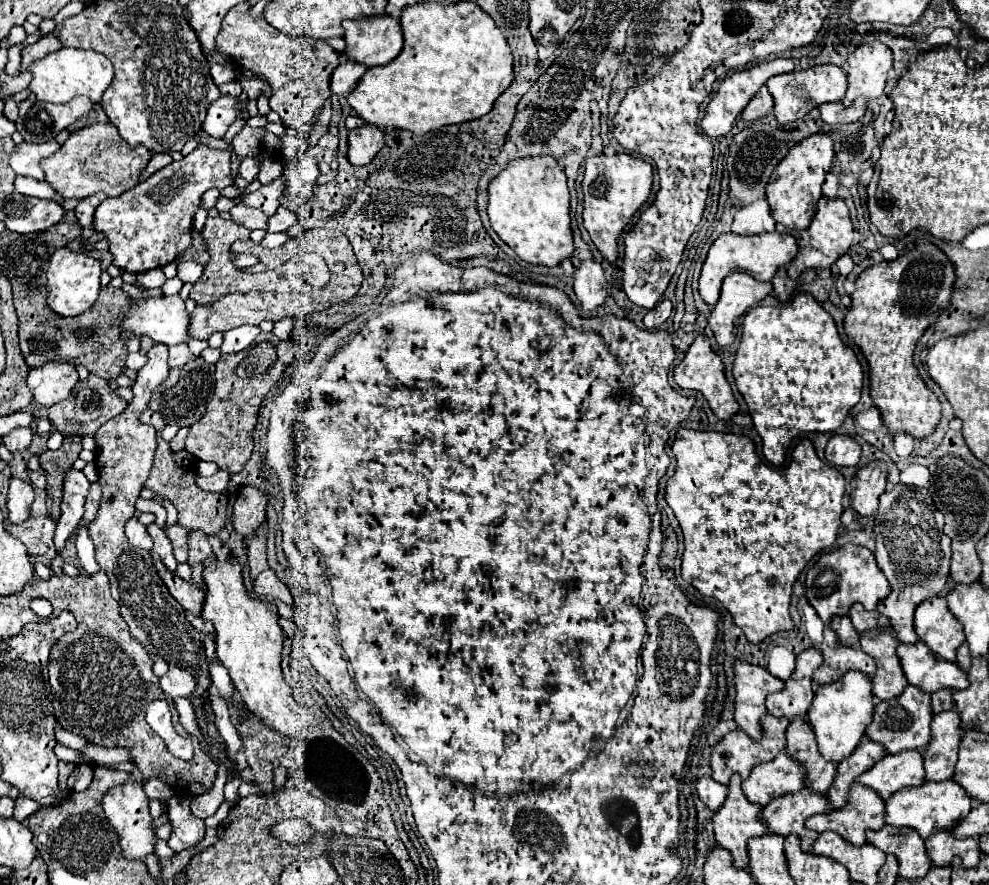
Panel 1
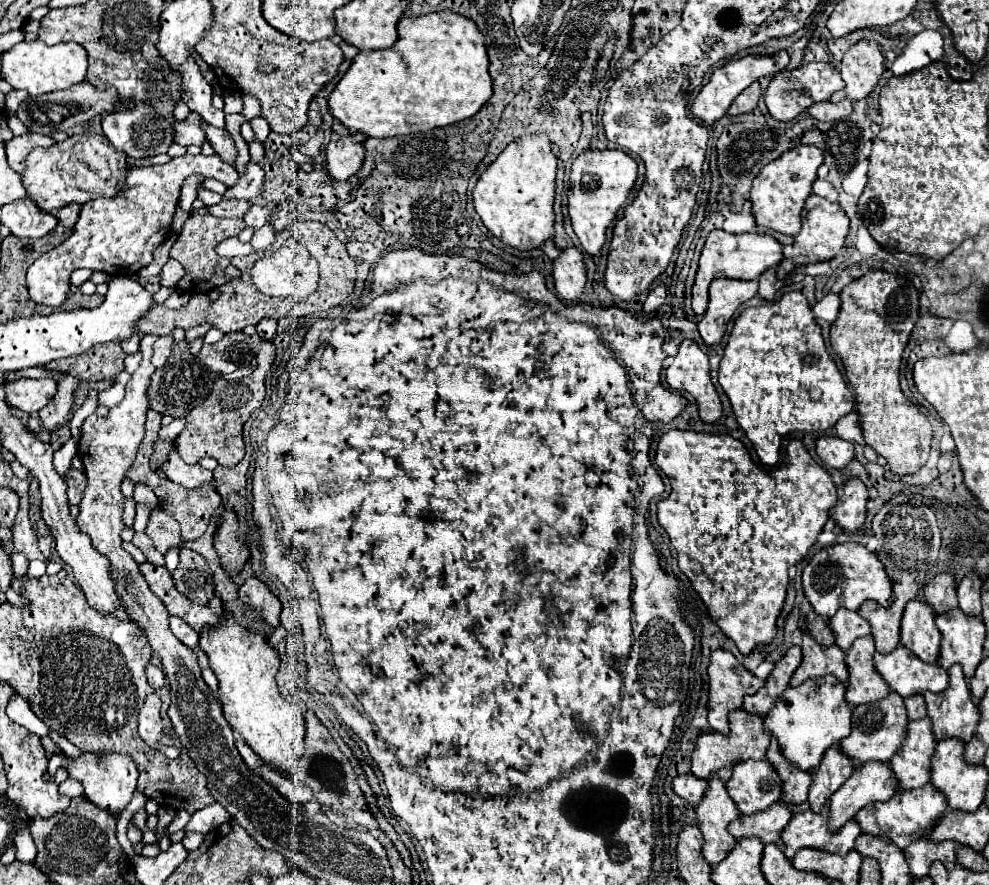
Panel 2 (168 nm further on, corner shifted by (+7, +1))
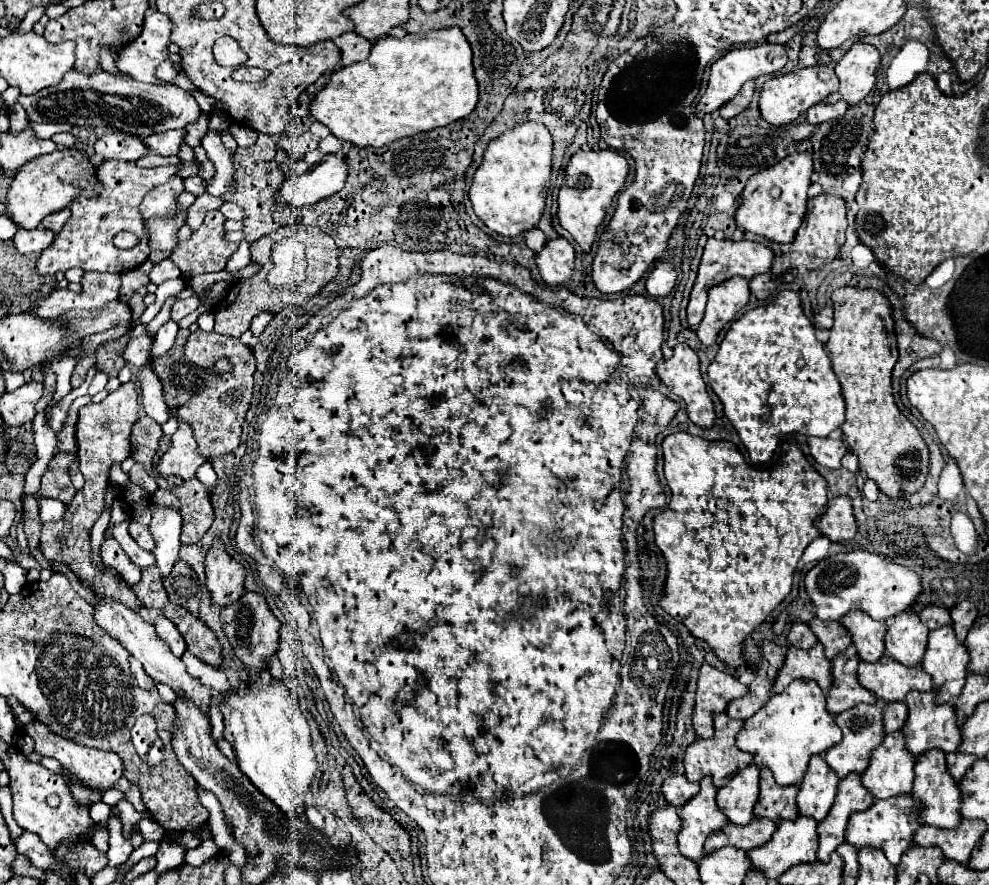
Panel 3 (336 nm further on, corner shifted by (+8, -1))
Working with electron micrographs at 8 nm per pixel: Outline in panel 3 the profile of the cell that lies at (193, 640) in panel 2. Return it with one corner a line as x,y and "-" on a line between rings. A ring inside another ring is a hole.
159,615
159,617
155,619
153,627
155,627
157,637
169,645
169,649
171,649
171,653
173,653
175,657
181,657
181,655
185,653
185,641
183,641
183,637
177,633
177,627
173,627
173,623
171,623
167,617
161,617
161,615

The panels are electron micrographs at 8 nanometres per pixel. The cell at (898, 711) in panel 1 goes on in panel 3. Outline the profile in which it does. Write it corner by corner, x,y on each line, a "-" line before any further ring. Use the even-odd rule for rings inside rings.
877,701
873,705
855,705
835,715
835,723
843,731
843,741
825,751
825,761
837,773
839,779
845,779
849,773
863,773
865,765
869,765
869,753
877,749
877,745
881,745
885,737
885,731
881,729
881,709
883,707
885,703

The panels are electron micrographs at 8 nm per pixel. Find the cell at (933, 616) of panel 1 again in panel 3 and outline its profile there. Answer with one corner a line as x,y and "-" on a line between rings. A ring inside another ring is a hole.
913,611
899,613
893,617
885,633
885,651
895,661
907,667
917,667
921,663
921,653
925,653
925,641
929,631
921,625
921,619

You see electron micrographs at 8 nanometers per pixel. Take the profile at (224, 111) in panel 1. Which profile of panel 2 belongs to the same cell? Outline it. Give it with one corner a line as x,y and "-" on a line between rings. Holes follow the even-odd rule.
192,111
188,115
188,119
184,123
176,123
176,137
174,141
178,145
202,145
206,141
206,133
204,133
204,123
202,123
202,115

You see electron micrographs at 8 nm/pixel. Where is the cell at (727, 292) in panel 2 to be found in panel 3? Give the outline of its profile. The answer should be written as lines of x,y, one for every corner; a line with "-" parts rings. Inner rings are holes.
731,277
709,291
703,321
697,327
697,337
703,345
713,345
719,331
741,311
749,301
749,281
743,277

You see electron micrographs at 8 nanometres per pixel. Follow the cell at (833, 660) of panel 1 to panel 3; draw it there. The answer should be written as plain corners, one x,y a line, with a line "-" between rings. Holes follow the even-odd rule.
821,643
813,645
807,651
793,647
785,651
785,663
775,677
773,693
781,693
781,689
785,689
785,685
789,685
789,681
795,679
811,679
821,689
825,689
825,693
829,691
831,669
829,669
829,659
823,655

